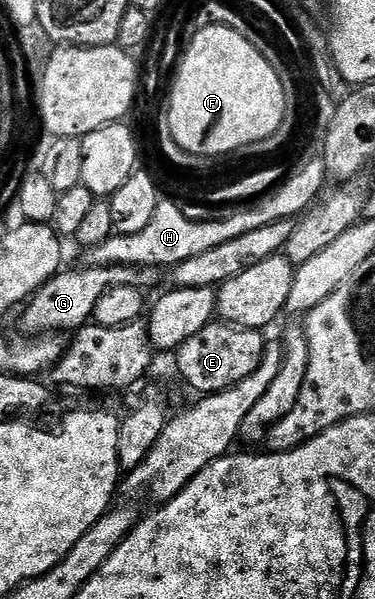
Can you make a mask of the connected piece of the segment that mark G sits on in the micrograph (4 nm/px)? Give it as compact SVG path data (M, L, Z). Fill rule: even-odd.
M87 264L84 267L84 270L64 269L31 295L21 310L24 335L74 332L80 326L86 326L92 321L97 308L97 300L101 300L101 296L105 296L105 292L109 292L115 286L148 288L147 286L153 285L158 280L160 274L160 271L154 266L140 268L137 266L92 266Z

